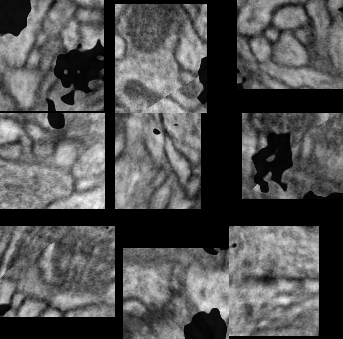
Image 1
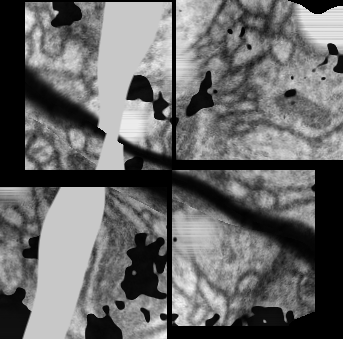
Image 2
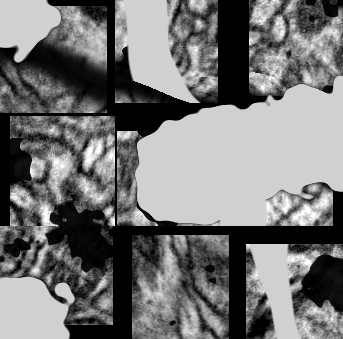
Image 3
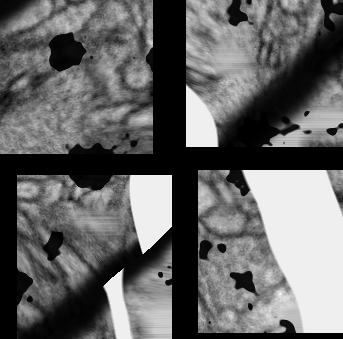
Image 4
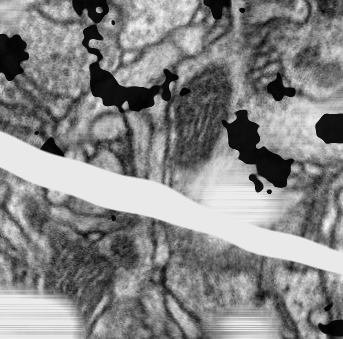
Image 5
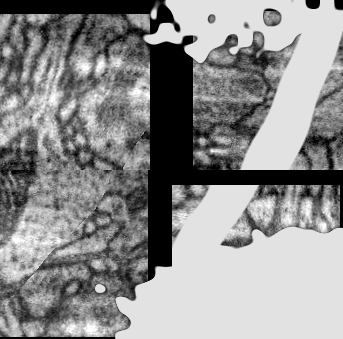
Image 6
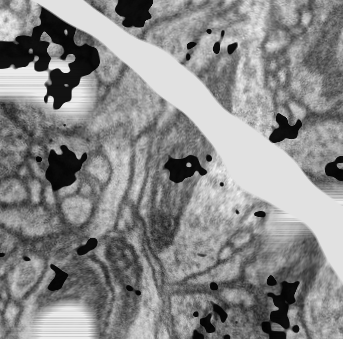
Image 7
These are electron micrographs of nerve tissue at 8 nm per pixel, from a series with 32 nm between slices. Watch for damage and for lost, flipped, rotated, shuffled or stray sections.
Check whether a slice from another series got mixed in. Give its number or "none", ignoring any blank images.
none

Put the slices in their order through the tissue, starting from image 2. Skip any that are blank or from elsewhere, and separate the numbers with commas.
2, 1, 5, 3, 4, 6, 7

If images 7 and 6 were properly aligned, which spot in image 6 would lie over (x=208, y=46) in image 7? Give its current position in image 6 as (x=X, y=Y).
(x=10, y=127)

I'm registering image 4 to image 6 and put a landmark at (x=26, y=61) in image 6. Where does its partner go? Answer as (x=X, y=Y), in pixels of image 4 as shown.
(x=282, y=41)

